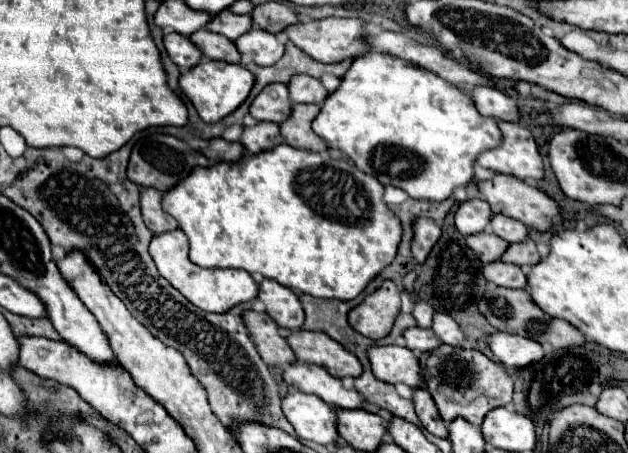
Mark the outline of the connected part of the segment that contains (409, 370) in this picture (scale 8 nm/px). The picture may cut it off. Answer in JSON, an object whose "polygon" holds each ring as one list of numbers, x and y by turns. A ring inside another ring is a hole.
{"polygon":[[372,346,368,350,372,372,376,378,388,384,408,384,410,388,422,388,422,368,418,356,404,346]]}

